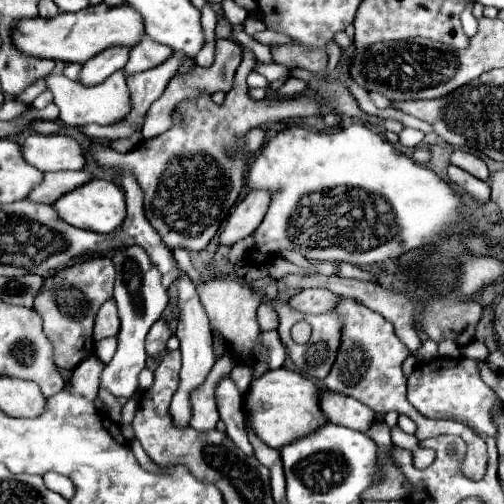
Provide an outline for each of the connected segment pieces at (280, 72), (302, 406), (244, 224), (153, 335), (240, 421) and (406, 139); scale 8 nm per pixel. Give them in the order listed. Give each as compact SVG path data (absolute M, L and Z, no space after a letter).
M258 63L258 65L256 65L256 71L262 73L268 81L276 81L276 79L282 79L282 77L288 75L288 69L286 69L286 67L280 67L278 63L270 63L270 65Z
M284 367L268 371L268 375L262 375L250 385L246 395L246 415L248 425L256 431L256 435L268 447L276 449L294 443L296 439L306 437L328 423L326 415L320 409L320 389L316 383Z
M252 189L244 201L232 211L224 231L220 233L220 245L234 245L236 241L252 235L262 223L270 205L270 191Z
M158 319L152 325L152 329L150 329L148 337L146 337L146 353L150 357L156 357L162 351L166 351L166 341L170 339L170 335L172 335L172 331L170 331L168 323L164 319Z
M222 379L216 387L216 399L218 399L218 411L220 419L226 423L228 437L240 447L246 455L254 455L252 445L246 437L246 415L242 407L242 399L238 395L238 389L232 379Z
M404 129L400 133L400 143L406 145L406 147L416 147L416 145L422 143L422 139L424 139L424 135L418 129Z

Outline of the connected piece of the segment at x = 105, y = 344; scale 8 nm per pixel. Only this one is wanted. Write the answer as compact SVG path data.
M106 337L106 339L102 339L102 341L96 343L96 355L104 363L108 363L114 357L114 353L116 353L116 345L118 345L118 339L116 337Z

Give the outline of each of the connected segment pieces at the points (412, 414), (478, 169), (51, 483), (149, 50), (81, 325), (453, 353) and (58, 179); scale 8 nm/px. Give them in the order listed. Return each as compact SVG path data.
M340 297L338 307L334 309L338 315L344 319L344 331L342 331L342 347L338 351L338 359L330 371L330 375L322 381L322 385L330 391L348 395L358 399L360 403L368 403L374 407L378 415L386 415L390 411L398 411L402 415L408 415L416 425L416 437L430 439L438 435L458 435L466 441L466 457L460 465L462 475L470 479L480 479L486 473L486 463L488 463L488 453L486 453L486 443L480 435L470 431L470 427L458 423L458 421L442 421L442 419L428 419L420 415L406 399L406 377L402 373L402 363L410 355L408 347L396 337L392 323L386 321L382 315L362 307L354 299Z
M456 149L456 151L452 153L452 163L458 165L458 167L462 167L464 171L472 173L474 177L478 177L478 179L482 179L482 181L488 181L488 177L490 177L490 171L488 171L486 163L484 163L482 159L478 159L476 155L468 153L468 151Z
M46 473L44 477L44 485L56 493L60 493L62 497L66 499L72 499L74 497L74 489L70 489L70 479L60 475L60 473Z
M144 37L140 45L136 45L130 51L130 61L126 63L124 71L126 75L136 75L140 71L148 71L154 69L158 65L162 65L168 57L172 57L172 49L166 45L160 45L156 41L152 41L150 37Z
M94 257L84 263L76 263L44 279L44 287L38 293L34 309L44 319L44 333L54 345L54 359L60 359L60 367L72 371L80 361L94 355L92 325L98 309L112 297L114 287L114 263L108 257Z
M442 339L438 345L440 345L440 355L442 357L458 357L460 355L460 347L452 339Z
M58 171L58 173L46 173L44 183L40 183L28 199L34 199L36 203L56 203L62 195L82 187L84 183L92 181L94 177L88 171Z

